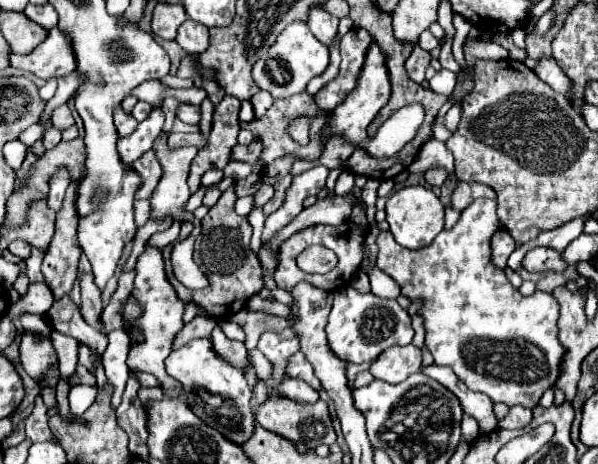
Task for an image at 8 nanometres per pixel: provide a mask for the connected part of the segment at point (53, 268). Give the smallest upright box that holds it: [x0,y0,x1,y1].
[42,183,82,299]

